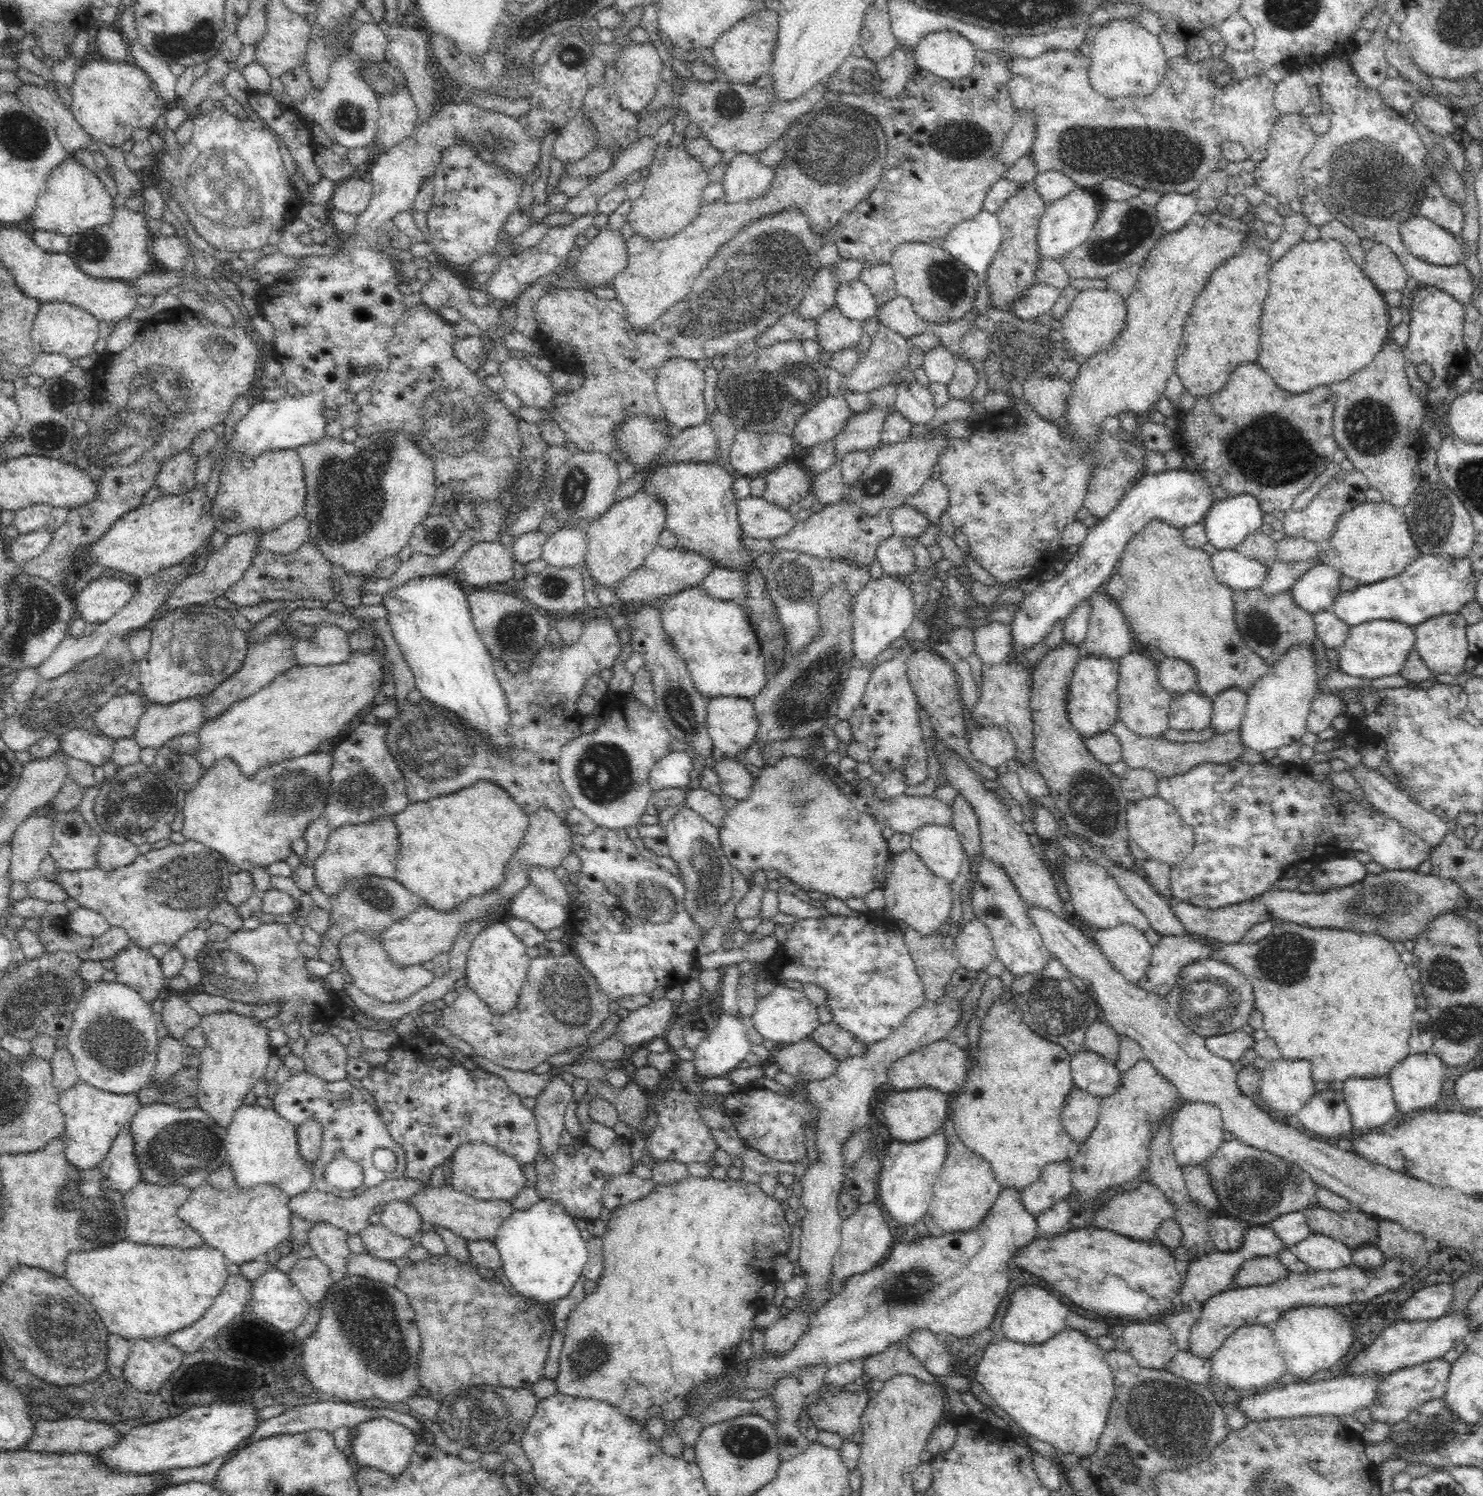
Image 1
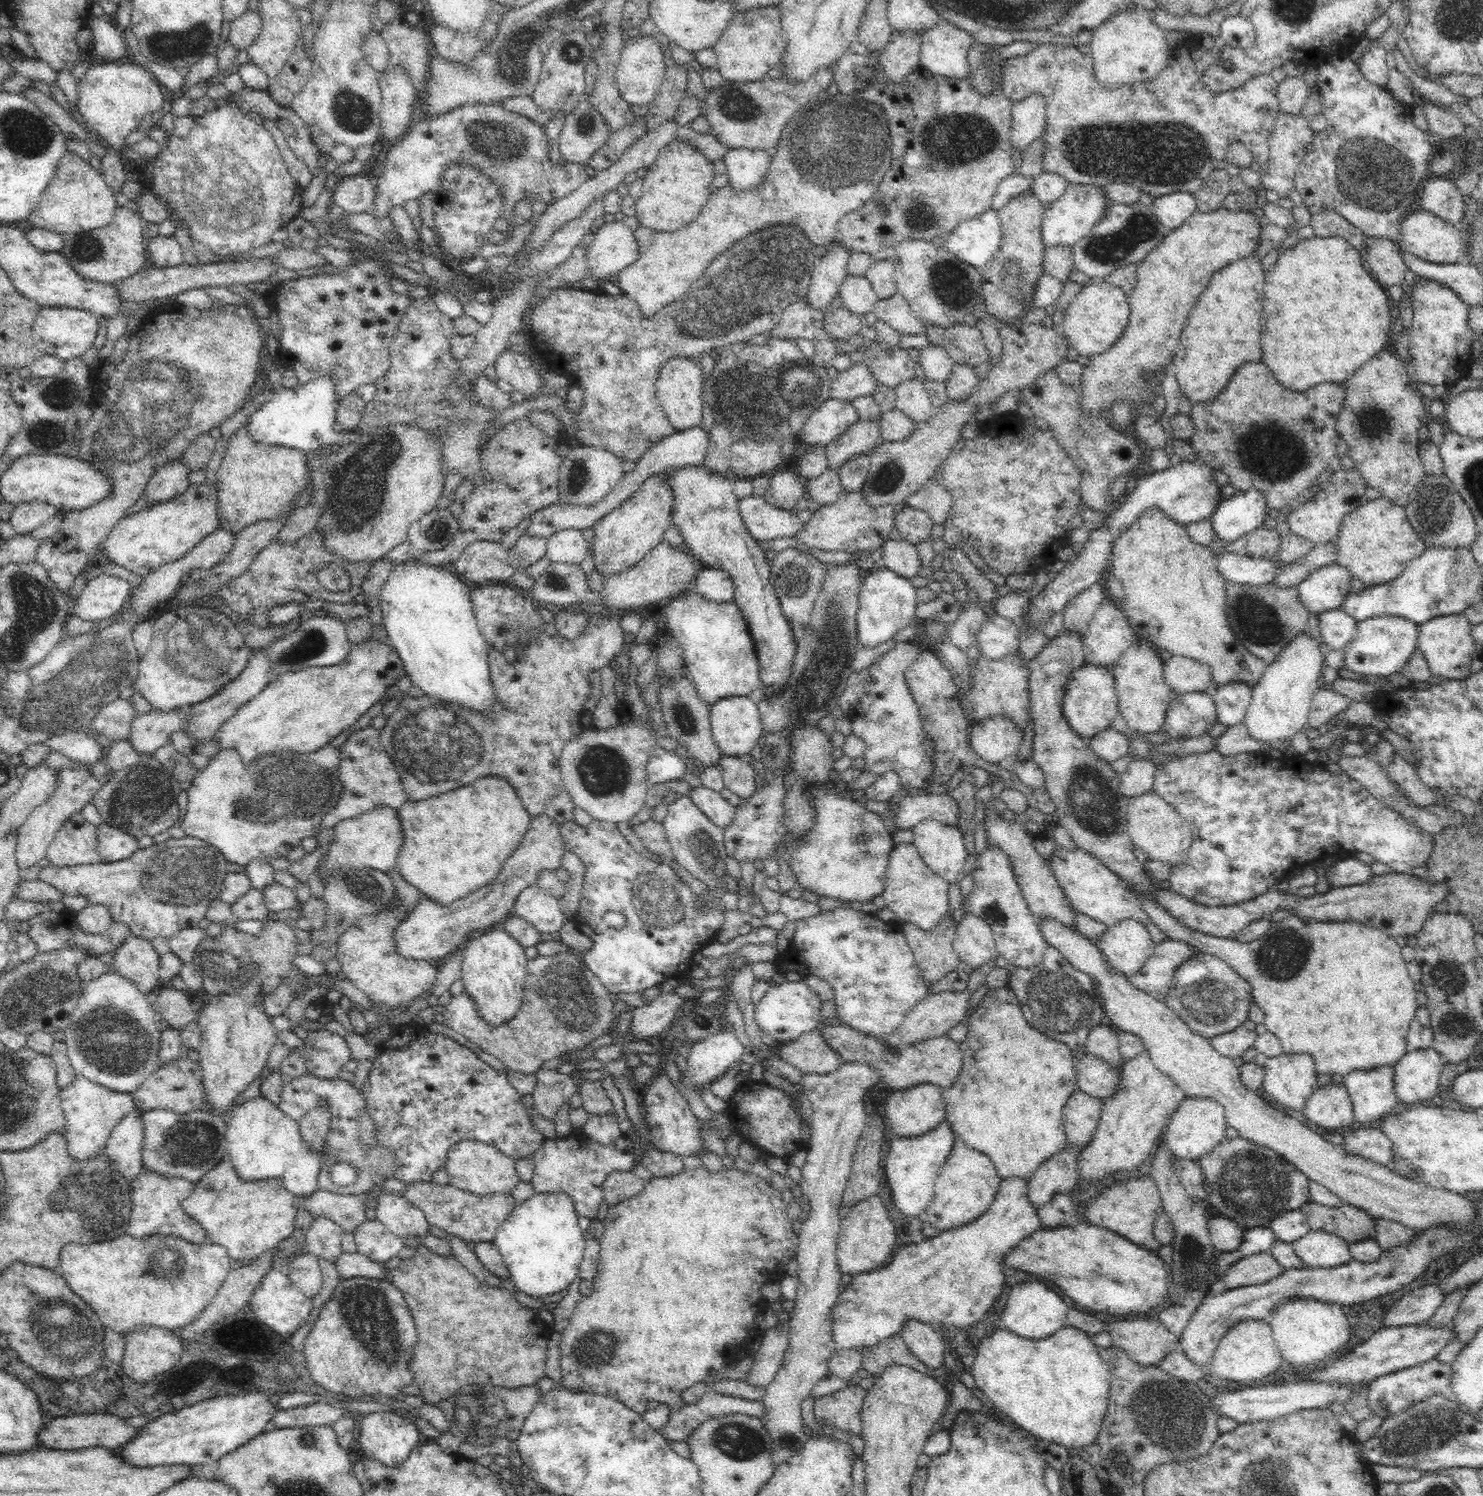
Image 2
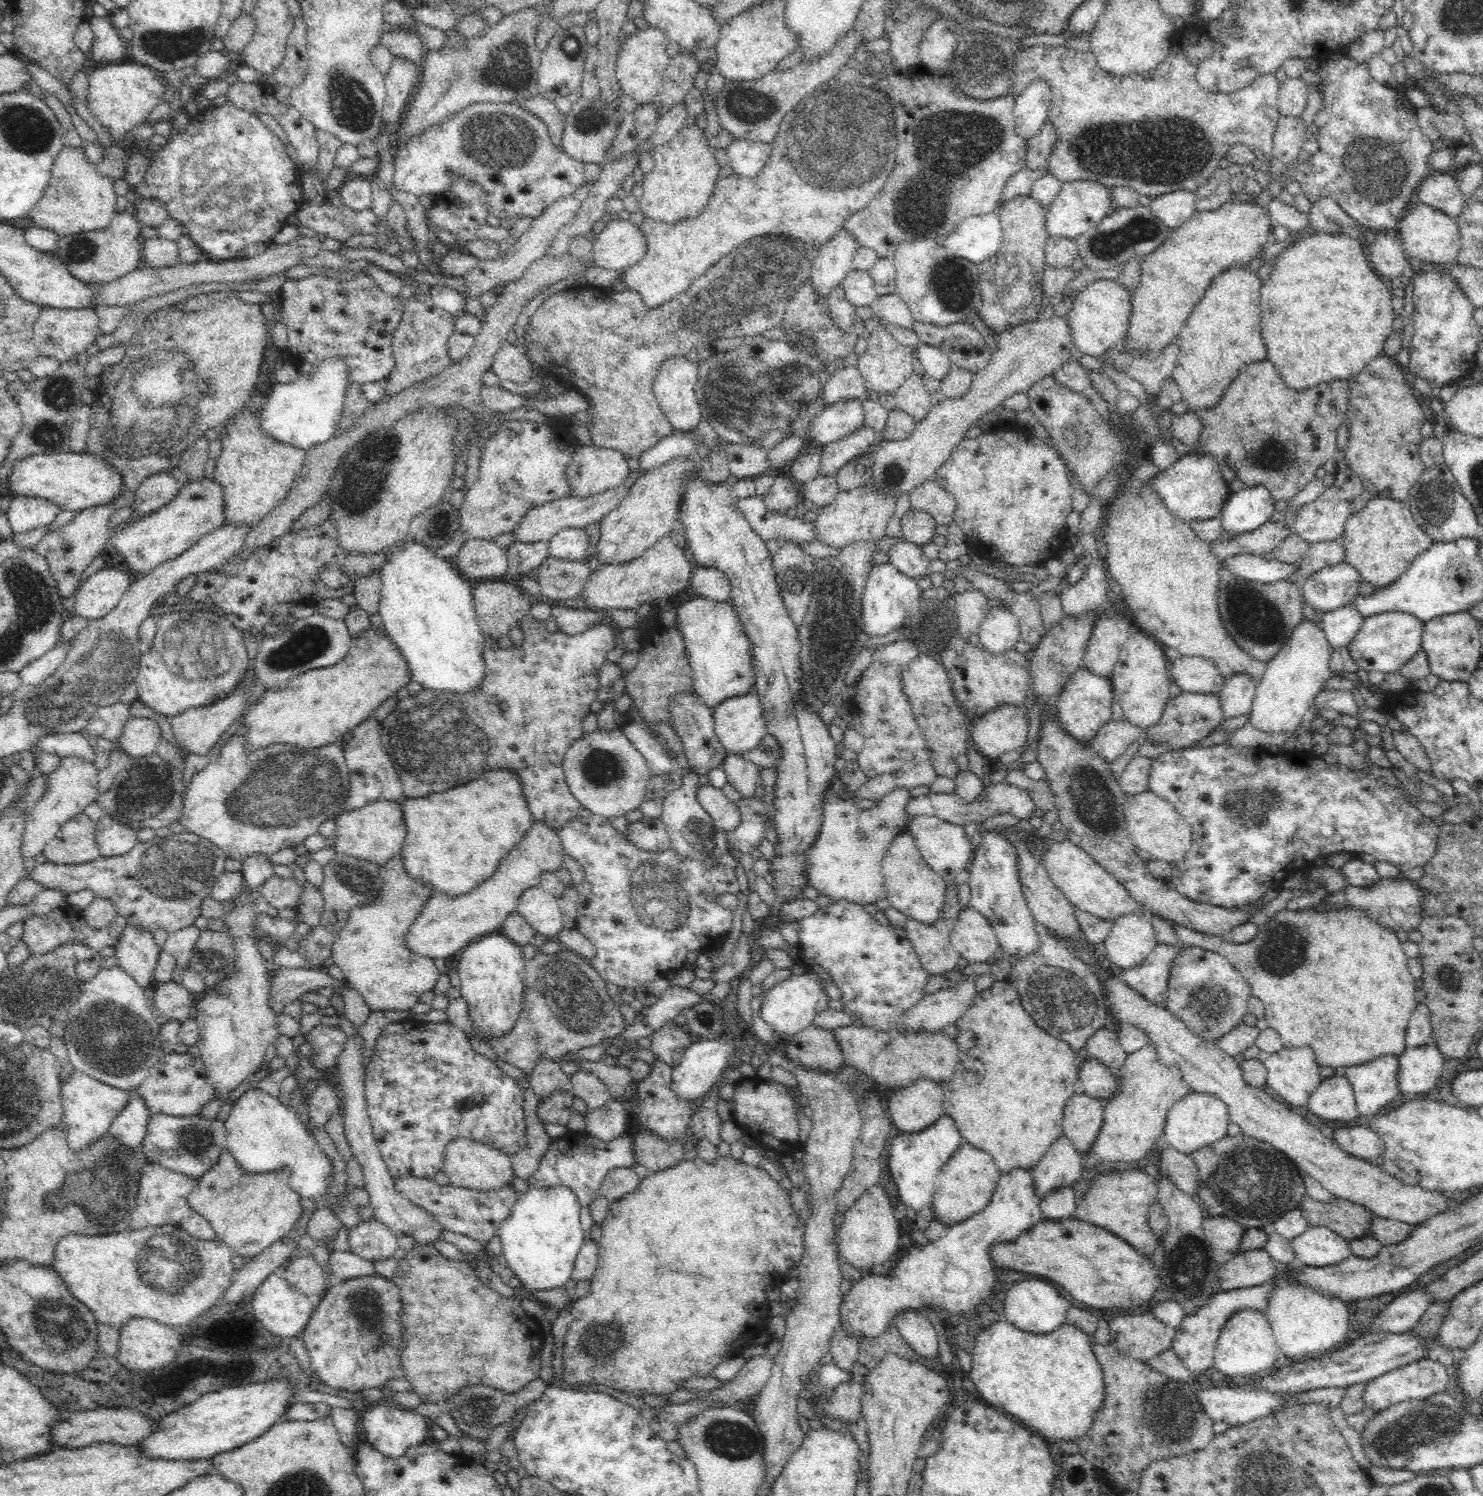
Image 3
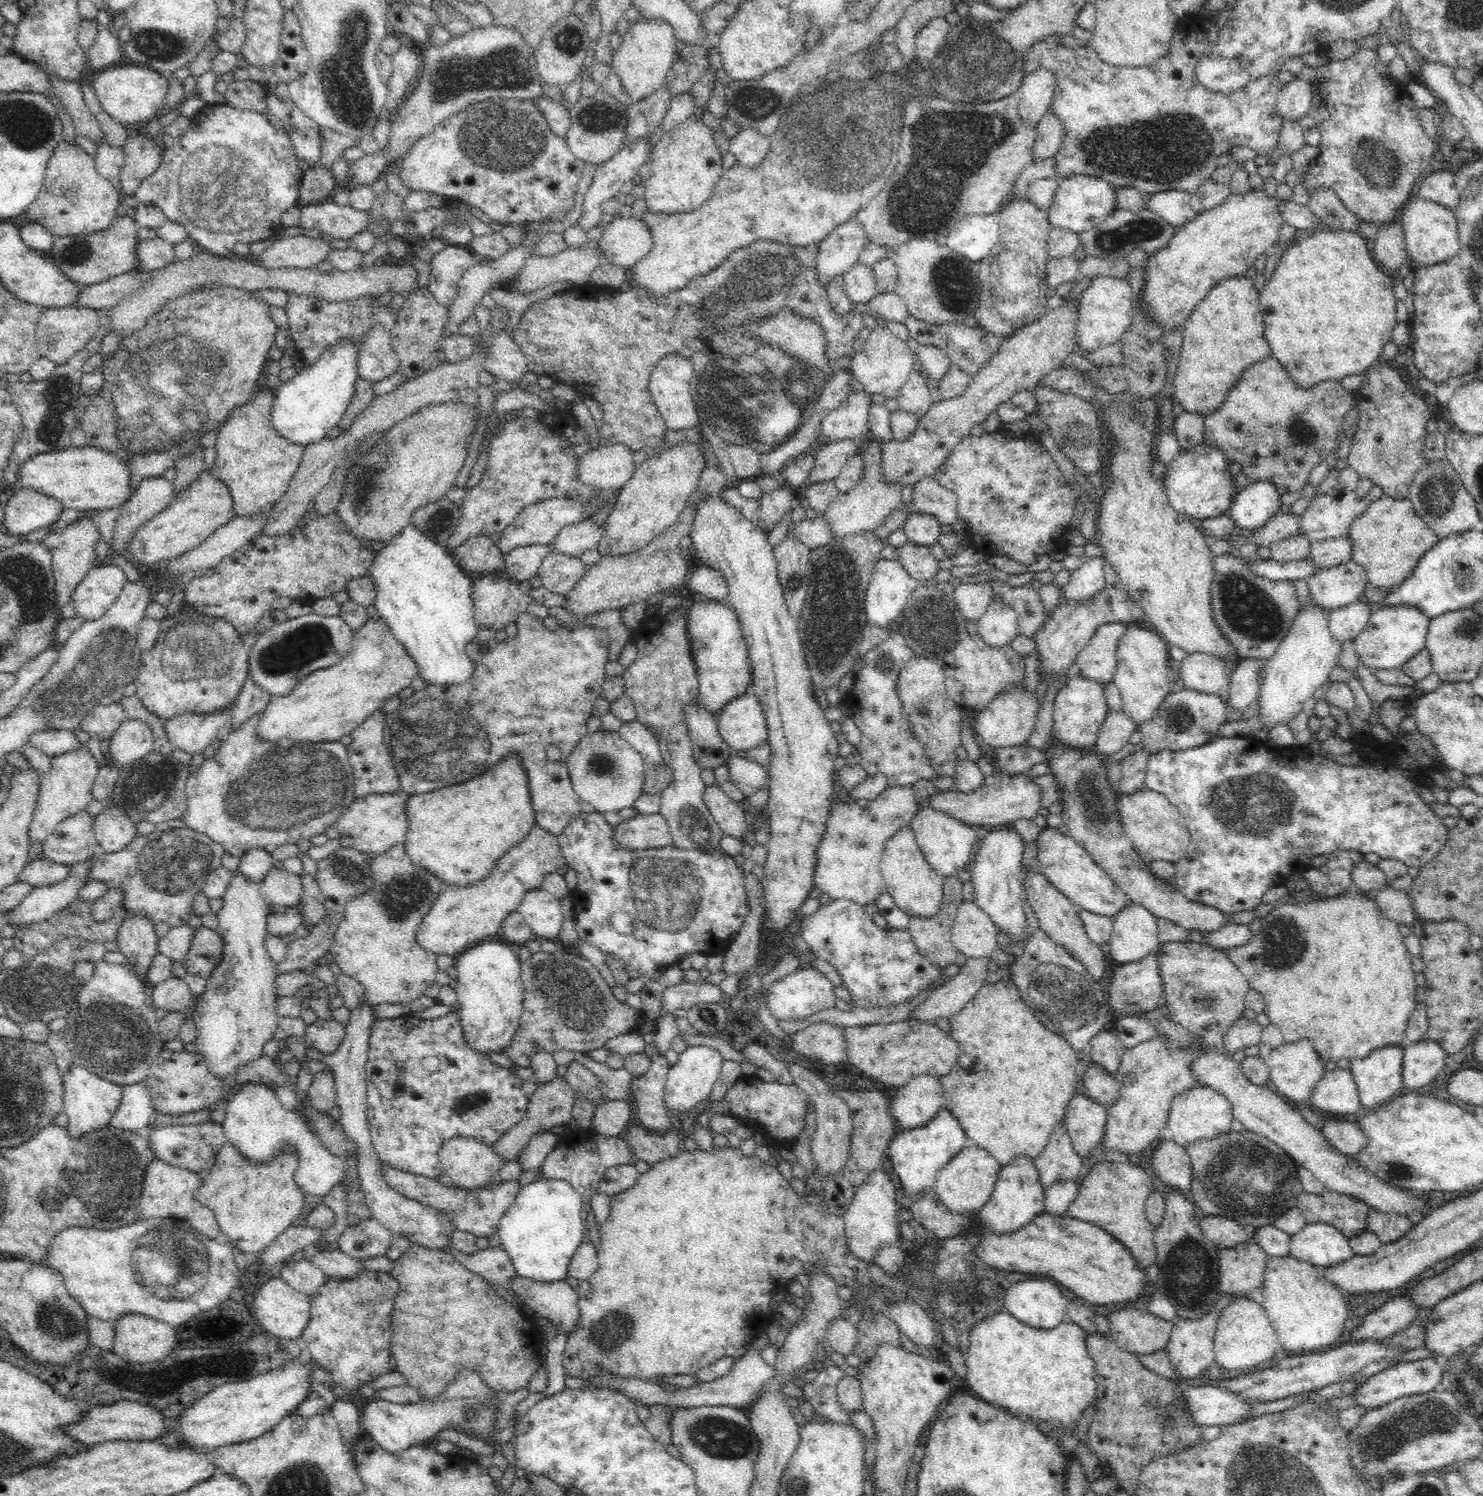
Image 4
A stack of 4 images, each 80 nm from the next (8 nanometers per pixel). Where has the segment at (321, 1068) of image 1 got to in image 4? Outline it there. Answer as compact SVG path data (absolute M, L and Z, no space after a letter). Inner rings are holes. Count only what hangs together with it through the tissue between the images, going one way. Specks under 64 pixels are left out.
M318 1018L305 1030L306 1045L324 1055L336 1052L344 1041L345 1025L333 1018L322 1020Z

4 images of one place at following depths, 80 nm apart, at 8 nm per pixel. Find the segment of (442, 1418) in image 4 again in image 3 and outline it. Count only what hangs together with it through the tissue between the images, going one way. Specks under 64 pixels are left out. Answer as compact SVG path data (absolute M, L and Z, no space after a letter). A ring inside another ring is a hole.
M370 1403L368 1408L362 1414L362 1426L364 1431L360 1434L361 1440L371 1444L378 1452L388 1458L398 1458L406 1454L412 1445L419 1445L424 1442L429 1434L429 1426L434 1425L429 1418L426 1418L412 1411L402 1411L394 1407L387 1407L383 1403Z

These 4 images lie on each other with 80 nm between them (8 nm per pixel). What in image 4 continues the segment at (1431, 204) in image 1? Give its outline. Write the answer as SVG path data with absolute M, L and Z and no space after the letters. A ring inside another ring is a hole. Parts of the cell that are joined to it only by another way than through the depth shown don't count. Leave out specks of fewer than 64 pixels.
M1438 168L1434 173L1425 174L1419 180L1416 196L1441 204L1453 211L1460 202L1460 191L1454 183L1454 175L1443 168Z

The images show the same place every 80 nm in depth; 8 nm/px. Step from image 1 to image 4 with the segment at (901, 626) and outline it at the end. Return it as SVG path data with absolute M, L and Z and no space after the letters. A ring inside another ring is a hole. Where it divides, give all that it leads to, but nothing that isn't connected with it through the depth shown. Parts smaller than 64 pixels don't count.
M880 559L865 593L867 624L884 630L894 628L908 598L920 584L906 573L898 560Z

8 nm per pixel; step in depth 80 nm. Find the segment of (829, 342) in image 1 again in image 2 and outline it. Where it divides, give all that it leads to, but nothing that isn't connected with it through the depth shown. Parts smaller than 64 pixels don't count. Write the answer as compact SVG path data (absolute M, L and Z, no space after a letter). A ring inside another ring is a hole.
M838 293L832 298L832 302L828 304L824 313L826 314L825 331L834 340L836 338L837 340L848 340L864 331L863 318L858 314L850 312L843 305Z

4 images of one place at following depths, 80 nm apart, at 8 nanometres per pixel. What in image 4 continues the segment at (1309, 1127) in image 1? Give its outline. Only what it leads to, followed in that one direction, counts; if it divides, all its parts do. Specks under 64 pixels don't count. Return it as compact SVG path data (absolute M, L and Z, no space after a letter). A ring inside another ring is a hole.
M1336 1067L1325 1072L1308 1104L1315 1111L1354 1116L1361 1112L1359 1102L1358 1087L1350 1068Z

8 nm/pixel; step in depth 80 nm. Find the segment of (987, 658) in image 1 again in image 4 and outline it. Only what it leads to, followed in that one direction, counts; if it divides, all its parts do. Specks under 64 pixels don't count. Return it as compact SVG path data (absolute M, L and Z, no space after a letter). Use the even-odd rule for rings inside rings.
M996 597L977 624L978 633L984 643L994 648L1011 645L1018 635L1019 623L1016 612Z

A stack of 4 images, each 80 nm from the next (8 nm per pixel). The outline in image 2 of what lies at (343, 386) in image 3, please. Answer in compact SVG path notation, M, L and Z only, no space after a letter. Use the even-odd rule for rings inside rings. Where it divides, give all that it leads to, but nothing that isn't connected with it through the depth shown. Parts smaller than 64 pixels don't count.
M327 373L306 384L298 384L293 389L275 385L275 393L271 400L253 412L245 424L245 430L251 436L251 440L264 442L269 446L300 449L304 452L316 450L324 445L341 443L340 434L332 427L338 400L335 397L335 382L331 376L332 373Z

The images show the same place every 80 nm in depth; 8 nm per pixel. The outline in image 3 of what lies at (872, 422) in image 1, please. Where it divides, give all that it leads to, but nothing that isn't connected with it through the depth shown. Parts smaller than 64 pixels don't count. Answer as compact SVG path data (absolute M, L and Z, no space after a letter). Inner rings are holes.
M862 425L840 440L823 445L820 450L818 475L835 476L851 458L866 454L880 439L874 429Z

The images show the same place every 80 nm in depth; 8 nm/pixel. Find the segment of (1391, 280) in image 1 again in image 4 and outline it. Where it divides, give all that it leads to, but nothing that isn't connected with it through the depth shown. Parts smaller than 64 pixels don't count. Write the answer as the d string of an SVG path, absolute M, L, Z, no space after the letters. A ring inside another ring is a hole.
M1400 220L1378 226L1376 238L1370 245L1373 259L1382 270L1397 276L1398 269L1409 262L1404 228Z

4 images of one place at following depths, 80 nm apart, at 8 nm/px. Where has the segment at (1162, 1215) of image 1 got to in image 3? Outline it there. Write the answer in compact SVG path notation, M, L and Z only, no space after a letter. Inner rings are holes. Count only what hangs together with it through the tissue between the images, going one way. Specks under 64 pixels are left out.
M1131 1170L1101 1173L1091 1182L1088 1192L1076 1201L1076 1218L1109 1230L1128 1242L1144 1257L1150 1256L1159 1246L1159 1238L1148 1224L1150 1204L1157 1200L1156 1180L1146 1172Z

